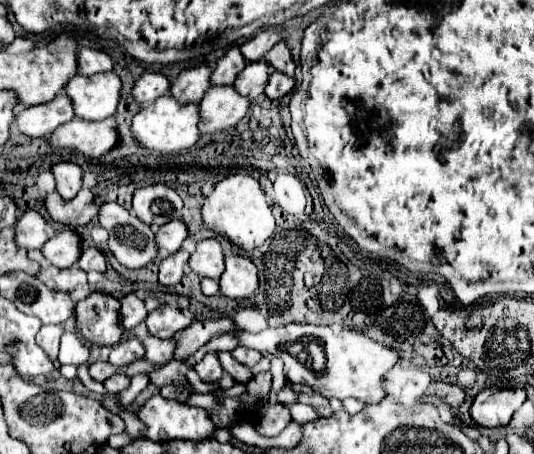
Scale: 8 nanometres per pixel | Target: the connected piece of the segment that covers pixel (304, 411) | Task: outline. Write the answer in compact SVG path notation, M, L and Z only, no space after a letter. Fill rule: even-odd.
M296 403L287 408L290 411L292 420L300 425L304 425L310 421L315 421L320 417L316 409L311 405Z

